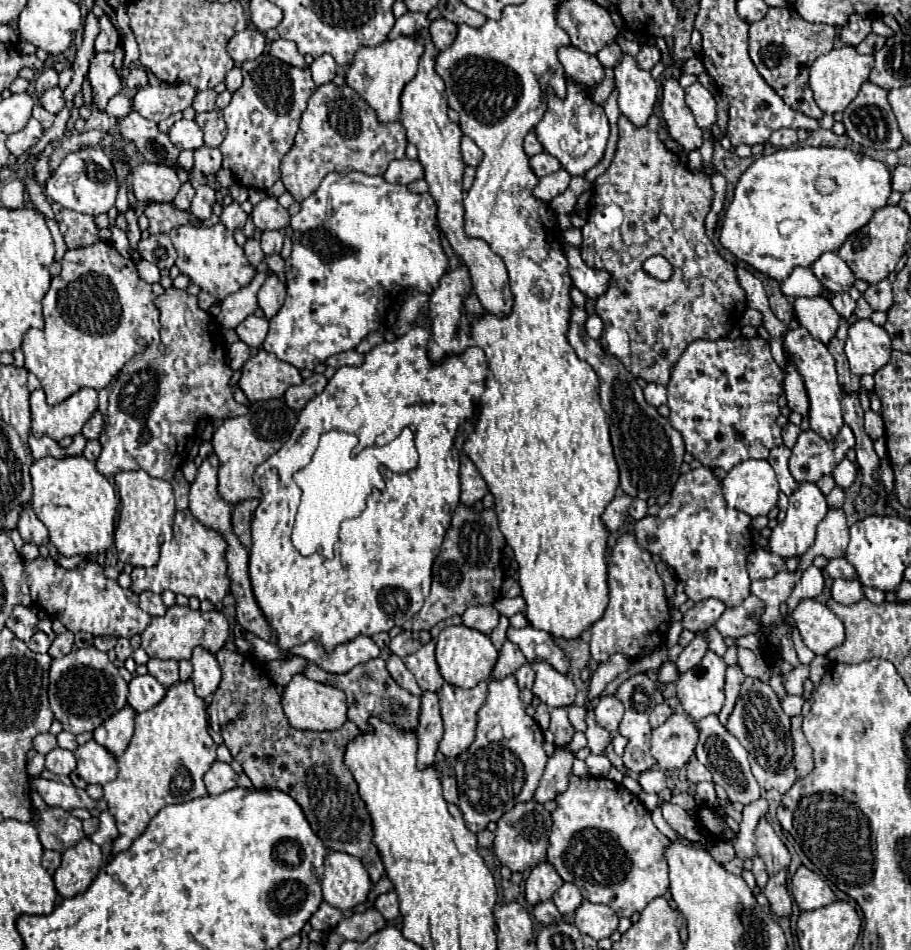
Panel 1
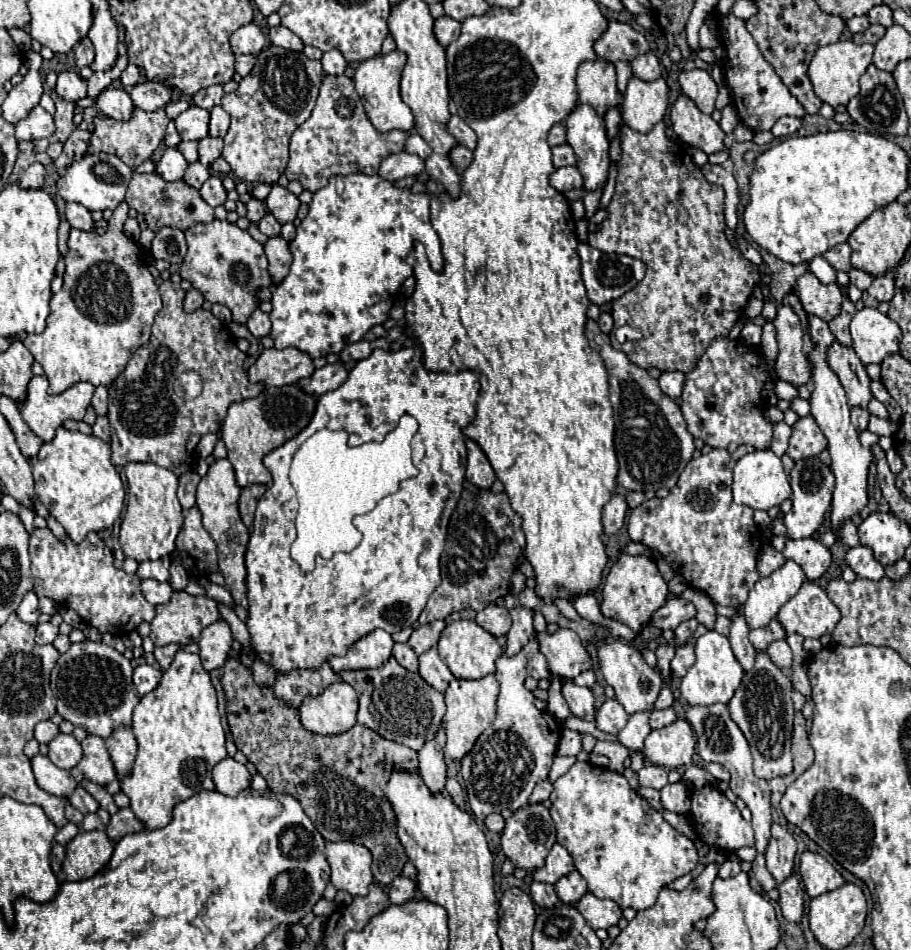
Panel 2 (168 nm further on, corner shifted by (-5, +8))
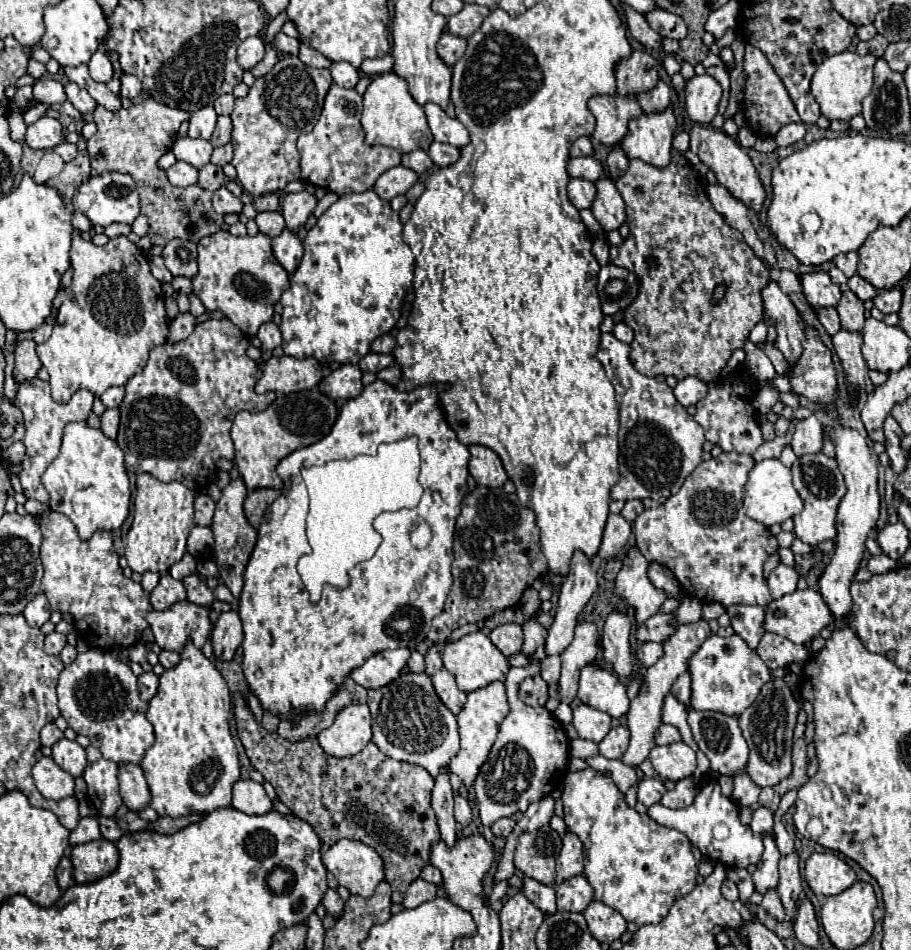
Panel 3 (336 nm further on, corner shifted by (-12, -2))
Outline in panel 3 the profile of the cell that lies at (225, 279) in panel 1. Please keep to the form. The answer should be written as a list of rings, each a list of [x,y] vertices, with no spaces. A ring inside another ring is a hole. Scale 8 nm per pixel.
[[[217,231],[199,241],[199,273],[191,279],[193,293],[203,301],[207,311],[221,311],[231,323],[235,323],[245,335],[255,335],[257,329],[273,319],[273,305],[281,299],[281,293],[289,287],[287,271],[277,263],[271,251],[271,239],[257,233],[255,237],[235,237],[229,231]]]

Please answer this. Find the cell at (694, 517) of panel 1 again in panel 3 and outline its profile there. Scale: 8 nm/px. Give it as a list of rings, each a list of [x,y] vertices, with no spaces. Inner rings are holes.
[[[721,453],[719,457],[711,457],[697,465],[697,469],[685,479],[683,487],[677,495],[669,497],[663,505],[655,509],[645,509],[633,523],[637,549],[643,553],[647,561],[657,561],[673,571],[685,595],[701,599],[703,603],[717,601],[723,607],[731,605],[769,605],[773,597],[765,587],[763,563],[777,549],[777,539],[771,531],[745,515],[743,509],[743,485],[747,481],[747,473],[753,467],[753,459],[749,455],[737,453]]]

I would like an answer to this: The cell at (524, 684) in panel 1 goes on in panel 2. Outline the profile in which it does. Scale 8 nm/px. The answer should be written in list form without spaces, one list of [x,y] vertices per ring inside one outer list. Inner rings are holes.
[[[536,653],[530,661],[528,661],[528,673],[534,679],[546,679],[550,677],[550,669],[548,669],[548,661],[542,653]]]

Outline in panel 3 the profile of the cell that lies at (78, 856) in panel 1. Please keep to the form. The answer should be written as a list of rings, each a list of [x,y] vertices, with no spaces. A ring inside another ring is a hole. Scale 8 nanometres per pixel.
[[[107,839],[75,845],[71,851],[73,877],[77,883],[91,883],[111,875],[119,863],[119,851],[115,843]]]

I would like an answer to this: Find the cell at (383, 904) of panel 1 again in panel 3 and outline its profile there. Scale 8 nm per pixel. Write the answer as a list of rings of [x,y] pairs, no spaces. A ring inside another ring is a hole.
[[[417,879],[409,885],[407,893],[405,893],[405,899],[403,899],[403,907],[405,909],[413,909],[413,907],[419,907],[421,903],[425,901],[431,901],[435,899],[437,895],[437,887],[431,885],[431,883],[425,883],[423,879]]]

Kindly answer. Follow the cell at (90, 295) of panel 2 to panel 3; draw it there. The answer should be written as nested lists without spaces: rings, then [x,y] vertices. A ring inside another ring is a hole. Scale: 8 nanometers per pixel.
[[[73,229],[71,267],[73,267],[71,297],[61,303],[57,323],[53,327],[49,341],[37,345],[37,355],[51,375],[49,383],[53,399],[57,403],[67,403],[79,387],[99,397],[109,387],[125,385],[129,377],[143,371],[151,347],[163,345],[169,335],[169,327],[165,323],[167,315],[163,307],[161,283],[151,275],[145,253],[137,249],[137,245],[133,245],[125,235],[119,235],[111,239],[107,245],[99,247],[91,241],[81,239],[81,231]]]

